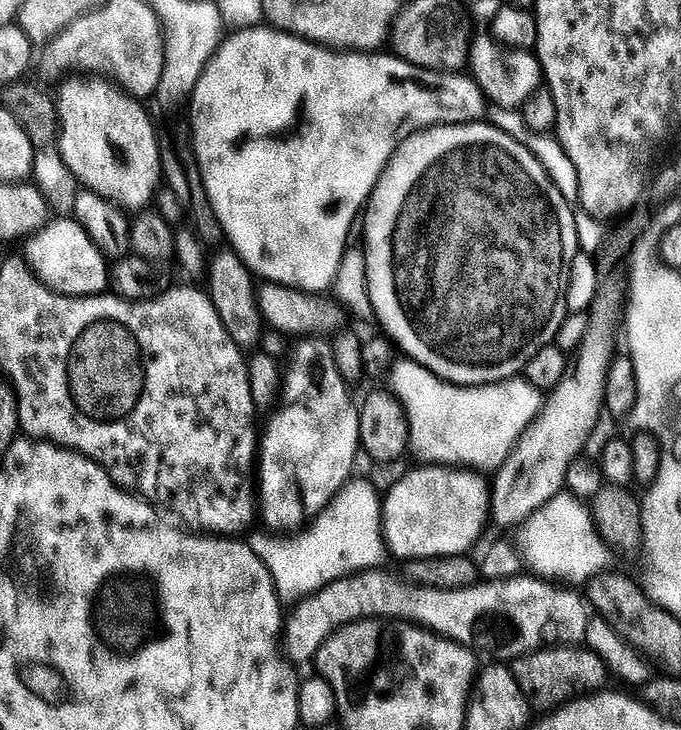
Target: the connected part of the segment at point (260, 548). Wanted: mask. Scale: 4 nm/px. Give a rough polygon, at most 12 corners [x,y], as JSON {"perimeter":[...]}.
{"perimeter":[[349,483],[290,544],[251,537],[281,601],[386,557],[382,496]]}

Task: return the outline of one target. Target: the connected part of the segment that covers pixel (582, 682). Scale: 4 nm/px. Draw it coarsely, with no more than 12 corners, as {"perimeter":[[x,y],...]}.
{"perimeter":[[545,646],[511,665],[533,709],[607,685],[591,647]]}

